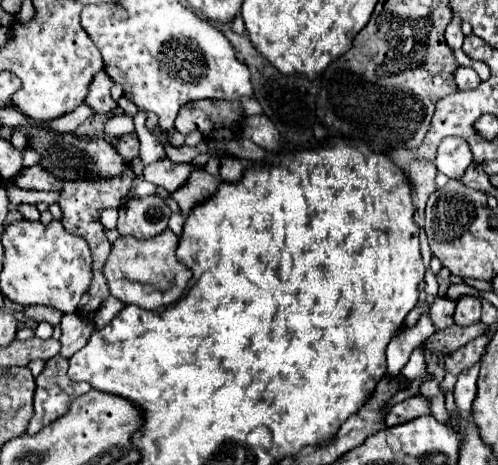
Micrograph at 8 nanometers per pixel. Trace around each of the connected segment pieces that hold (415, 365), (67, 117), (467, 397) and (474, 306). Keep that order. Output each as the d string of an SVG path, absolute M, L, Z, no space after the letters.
M420 346L420 348L416 348L416 350L412 352L408 364L406 364L404 370L402 370L402 376L406 376L406 378L414 378L414 380L430 380L430 374L426 372L424 352L426 352L424 346Z
M82 104L80 108L68 112L68 114L64 114L64 116L60 116L60 118L56 118L56 120L44 122L44 126L48 126L48 130L54 132L54 134L68 134L68 132L74 132L76 126L78 126L80 122L84 122L84 120L86 120L88 116L92 116L92 114L94 114L94 112L92 112L86 104Z
M478 364L464 370L458 376L458 382L454 386L454 402L460 412L466 412L466 414L472 412L472 400L476 396L476 380L478 380Z
M464 296L456 304L454 322L456 324L462 324L462 326L476 324L476 322L480 322L480 312L482 312L480 300L478 298L472 298L472 296Z

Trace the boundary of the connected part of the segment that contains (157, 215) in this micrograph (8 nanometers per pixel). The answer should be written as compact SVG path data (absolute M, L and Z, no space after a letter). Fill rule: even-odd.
M158 196L130 198L120 206L116 230L122 236L134 236L138 240L152 238L168 228L170 208Z

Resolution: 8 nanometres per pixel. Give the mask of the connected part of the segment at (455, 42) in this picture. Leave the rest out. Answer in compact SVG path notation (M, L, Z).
M454 16L452 22L448 24L444 38L446 38L446 44L448 44L452 50L458 50L458 48L462 46L464 34L462 34L462 30L460 30L460 18L458 18L458 16Z

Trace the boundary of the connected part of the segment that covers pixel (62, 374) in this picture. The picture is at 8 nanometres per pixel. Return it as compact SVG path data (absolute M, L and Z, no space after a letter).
M54 356L46 362L46 368L36 378L34 416L30 420L28 434L36 434L44 426L52 424L68 410L68 404L72 404L78 396L86 394L92 388L88 382L70 380L66 372L68 360L62 356Z

